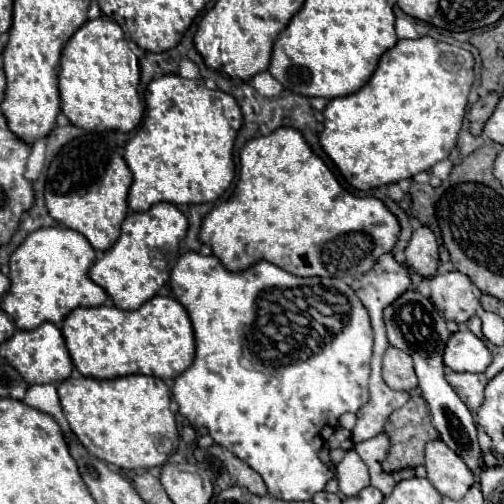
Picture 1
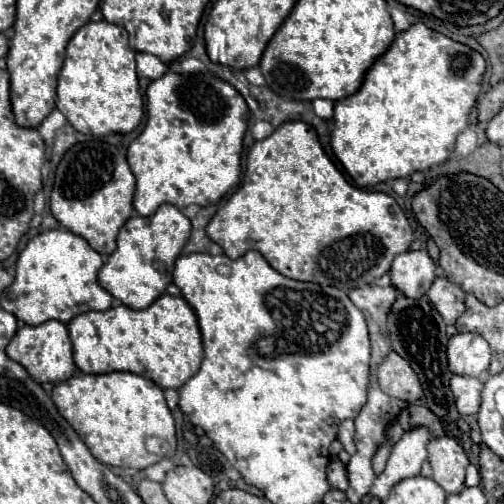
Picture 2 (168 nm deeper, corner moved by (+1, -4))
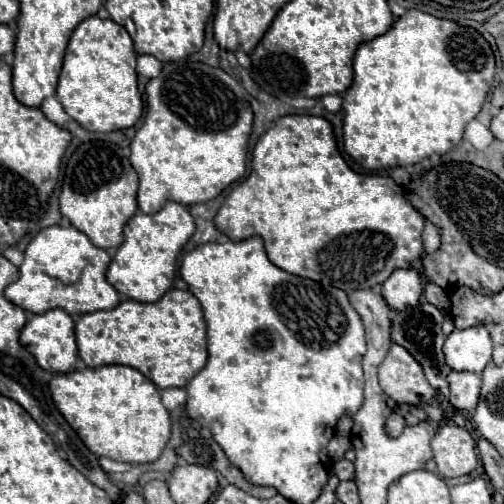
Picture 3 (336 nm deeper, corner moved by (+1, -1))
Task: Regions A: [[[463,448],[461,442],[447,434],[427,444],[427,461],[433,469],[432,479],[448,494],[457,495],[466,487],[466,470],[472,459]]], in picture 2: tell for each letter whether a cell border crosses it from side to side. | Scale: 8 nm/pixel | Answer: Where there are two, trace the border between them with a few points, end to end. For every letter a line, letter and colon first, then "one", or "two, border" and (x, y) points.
A: one

